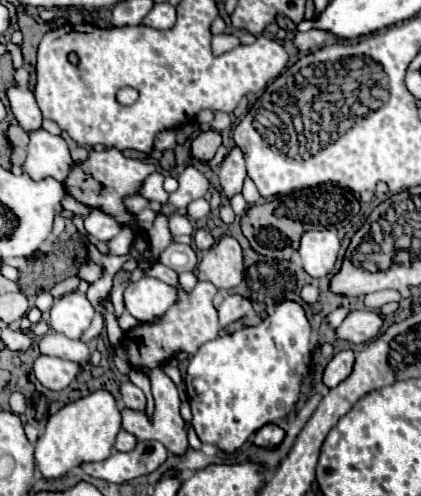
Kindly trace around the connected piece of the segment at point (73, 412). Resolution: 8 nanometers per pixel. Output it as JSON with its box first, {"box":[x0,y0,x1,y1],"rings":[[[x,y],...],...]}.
{"box":[35,390,121,478],"rings":[[[95,390],[77,402],[63,406],[49,416],[43,436],[35,444],[35,460],[45,478],[59,478],[83,462],[105,460],[113,452],[115,436],[121,430],[121,410],[109,390]]]}

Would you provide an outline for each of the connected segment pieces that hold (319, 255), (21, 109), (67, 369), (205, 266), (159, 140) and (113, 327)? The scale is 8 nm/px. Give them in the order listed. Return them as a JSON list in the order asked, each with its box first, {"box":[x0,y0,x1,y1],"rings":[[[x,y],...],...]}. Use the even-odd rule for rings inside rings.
[{"box":[299,230,339,278],"rings":[[[307,230],[301,236],[299,256],[309,276],[321,278],[335,266],[339,252],[339,238],[331,230]]]},{"box":[7,88,41,132],"rings":[[[9,88],[7,98],[11,102],[11,110],[15,114],[15,120],[25,132],[35,132],[41,128],[41,110],[35,102],[35,96],[31,90],[21,90],[21,88]]]},{"box":[33,356,79,390],"rings":[[[39,356],[33,362],[33,372],[37,380],[49,390],[63,390],[73,378],[79,376],[79,364],[67,362],[53,356]]]},{"box":[197,234,243,290],"rings":[[[223,234],[197,264],[197,278],[215,284],[221,290],[229,290],[243,280],[243,270],[241,244],[233,236]]]},{"box":[154,130,176,151],"rings":[[[164,130],[158,133],[154,141],[154,148],[159,151],[173,149],[176,145],[175,130]]]},{"box":[104,312,124,354],"rings":[[[109,312],[104,313],[105,320],[106,320],[106,330],[107,336],[110,345],[113,348],[113,354],[116,351],[116,345],[118,346],[122,342],[122,337],[124,336],[124,332],[119,327],[117,319],[113,316],[113,314]]]}]

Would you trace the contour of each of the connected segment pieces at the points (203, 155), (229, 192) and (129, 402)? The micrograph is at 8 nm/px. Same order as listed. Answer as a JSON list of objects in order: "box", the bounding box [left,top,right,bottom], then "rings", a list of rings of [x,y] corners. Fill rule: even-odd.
[{"box":[191,130,221,160],"rings":[[[207,130],[197,134],[197,138],[193,138],[191,142],[191,154],[199,160],[211,160],[217,152],[217,148],[221,146],[221,136],[215,130]]]},{"box":[219,146,247,198],"rings":[[[233,146],[225,160],[221,162],[221,170],[219,170],[219,180],[221,180],[221,190],[227,198],[231,198],[233,194],[241,192],[243,186],[243,178],[247,176],[245,172],[245,158],[243,152],[239,150],[239,146]]]},{"box":[121,382,145,412],"rings":[[[123,382],[121,384],[121,394],[123,394],[123,402],[125,402],[127,408],[131,408],[135,412],[145,410],[145,394],[133,382]]]}]

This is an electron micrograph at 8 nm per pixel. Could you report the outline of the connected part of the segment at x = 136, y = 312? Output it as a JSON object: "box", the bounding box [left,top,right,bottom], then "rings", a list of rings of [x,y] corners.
{"box":[125,276,177,322],"rings":[[[143,276],[131,282],[125,290],[125,308],[139,322],[149,322],[155,316],[165,314],[177,302],[177,288],[157,278]]]}

